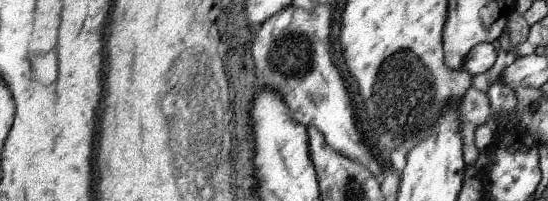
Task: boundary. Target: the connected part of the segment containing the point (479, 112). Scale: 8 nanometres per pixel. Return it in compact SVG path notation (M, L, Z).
M468 89L468 93L460 99L460 119L462 119L462 143L464 143L464 163L468 167L474 165L476 159L476 145L474 145L474 129L482 123L486 123L490 115L490 101L486 93L478 89Z

